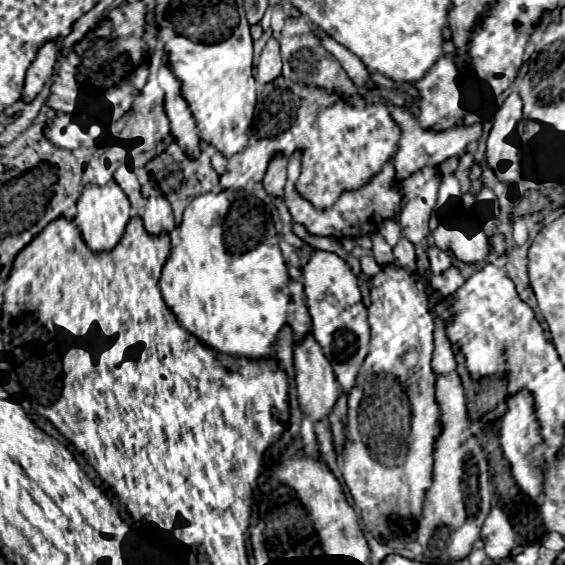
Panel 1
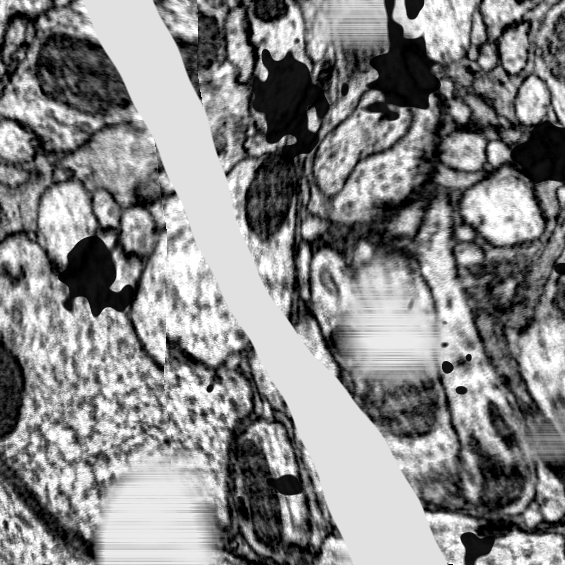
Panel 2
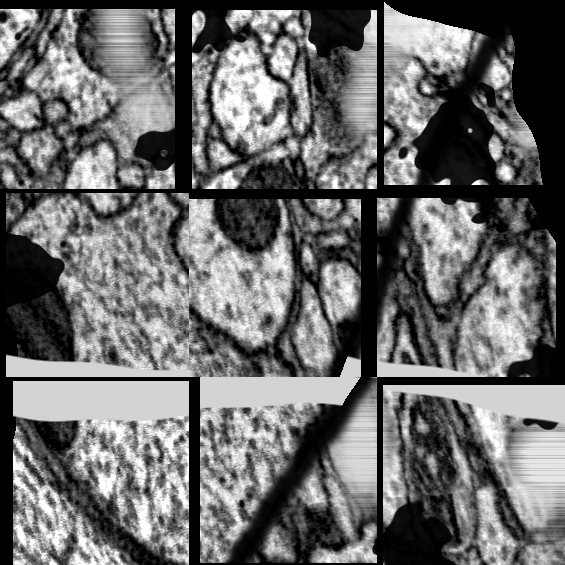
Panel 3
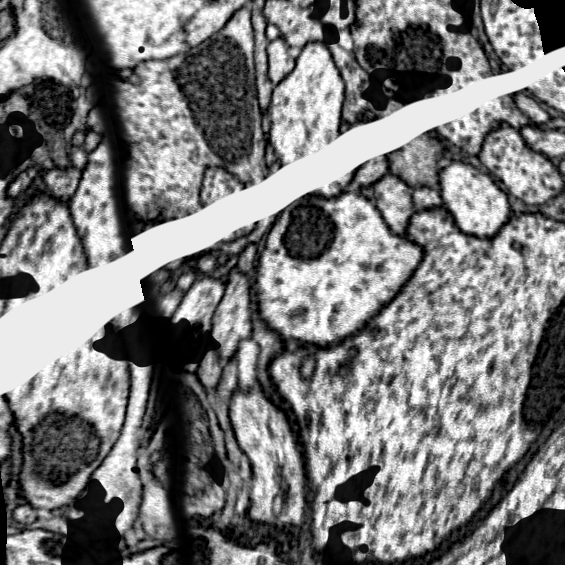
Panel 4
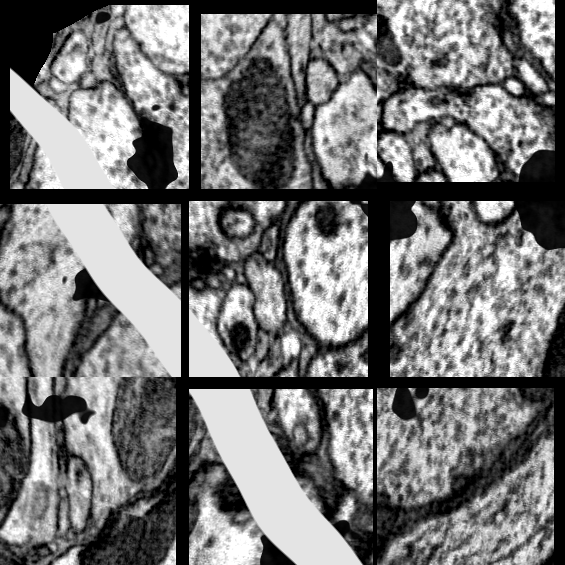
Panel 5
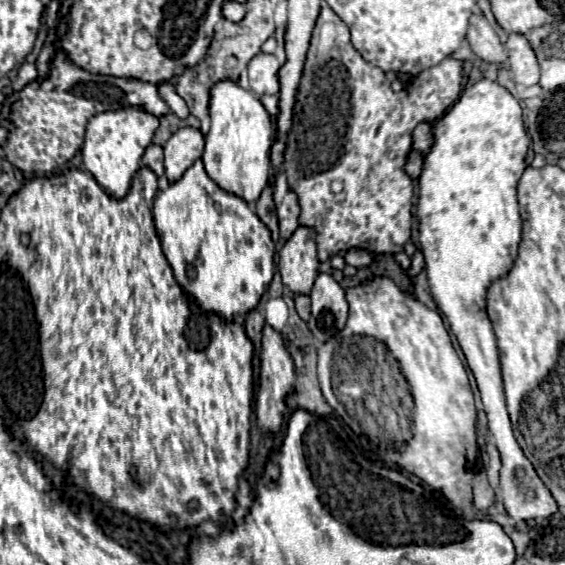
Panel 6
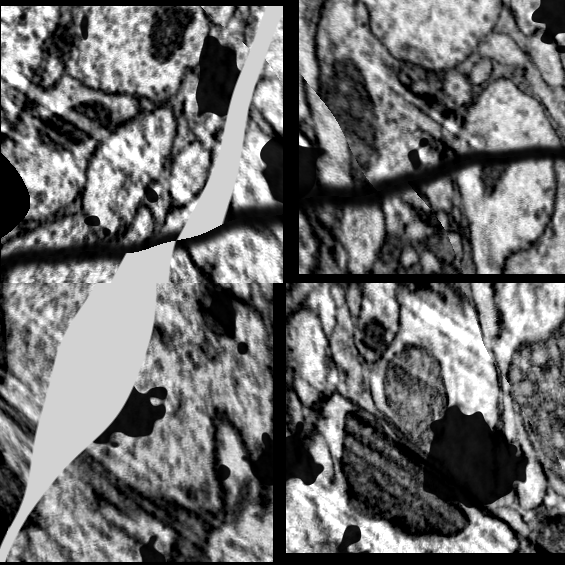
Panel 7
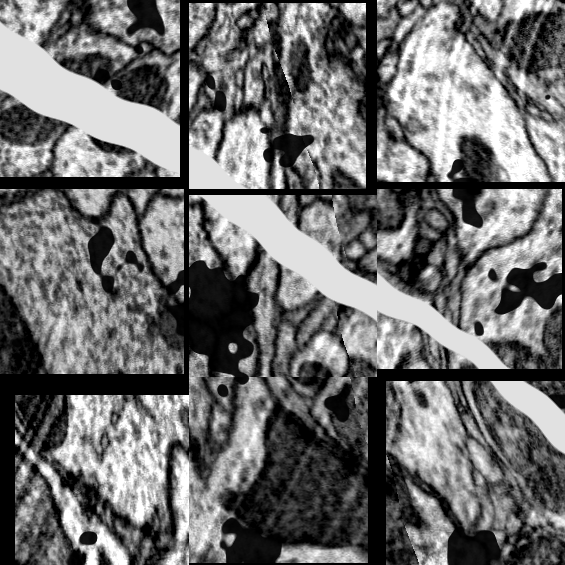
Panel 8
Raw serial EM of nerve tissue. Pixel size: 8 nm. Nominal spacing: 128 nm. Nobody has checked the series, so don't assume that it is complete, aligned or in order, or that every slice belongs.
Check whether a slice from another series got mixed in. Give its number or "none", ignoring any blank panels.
none

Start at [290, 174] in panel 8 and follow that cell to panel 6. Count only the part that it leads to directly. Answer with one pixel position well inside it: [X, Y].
[288, 214]

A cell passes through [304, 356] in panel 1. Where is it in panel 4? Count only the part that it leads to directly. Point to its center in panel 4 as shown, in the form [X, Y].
[231, 325]

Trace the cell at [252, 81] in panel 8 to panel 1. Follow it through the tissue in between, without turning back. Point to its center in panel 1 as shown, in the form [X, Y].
[269, 66]

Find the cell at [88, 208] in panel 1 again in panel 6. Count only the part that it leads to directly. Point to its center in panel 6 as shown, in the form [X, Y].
[115, 140]

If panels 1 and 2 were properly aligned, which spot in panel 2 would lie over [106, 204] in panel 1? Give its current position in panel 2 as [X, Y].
[71, 229]

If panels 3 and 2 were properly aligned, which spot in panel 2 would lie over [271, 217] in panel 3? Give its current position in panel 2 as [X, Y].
[284, 201]

